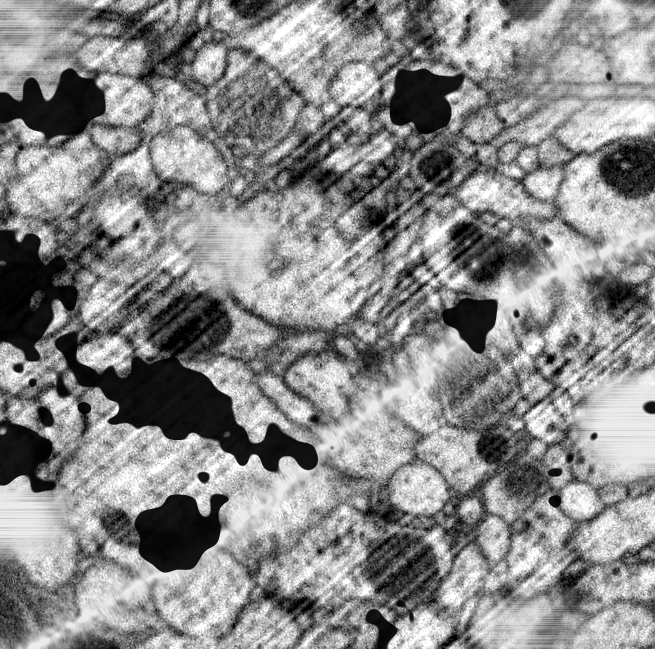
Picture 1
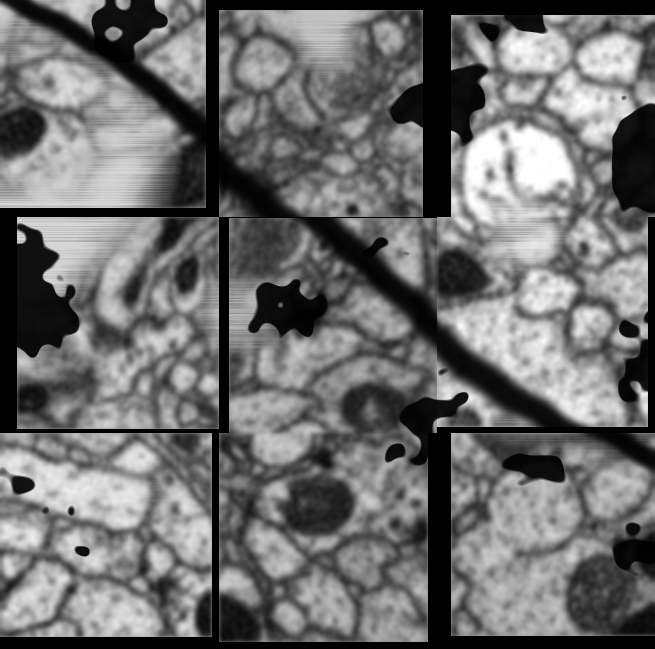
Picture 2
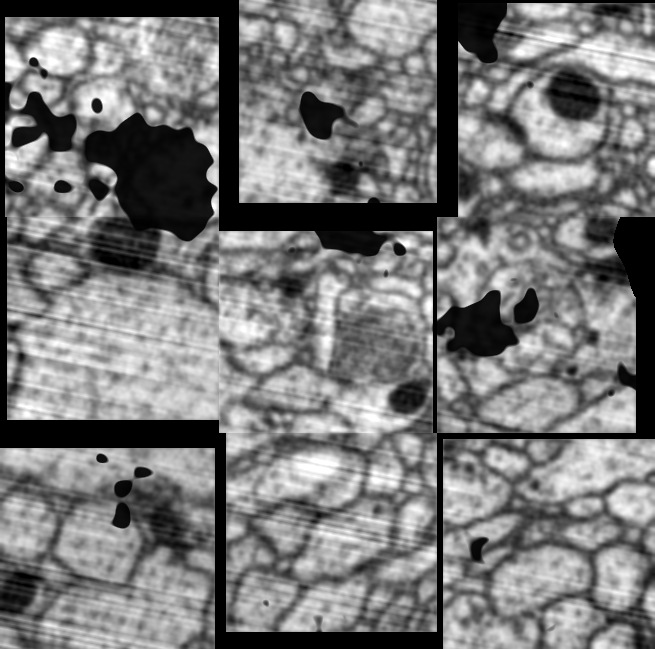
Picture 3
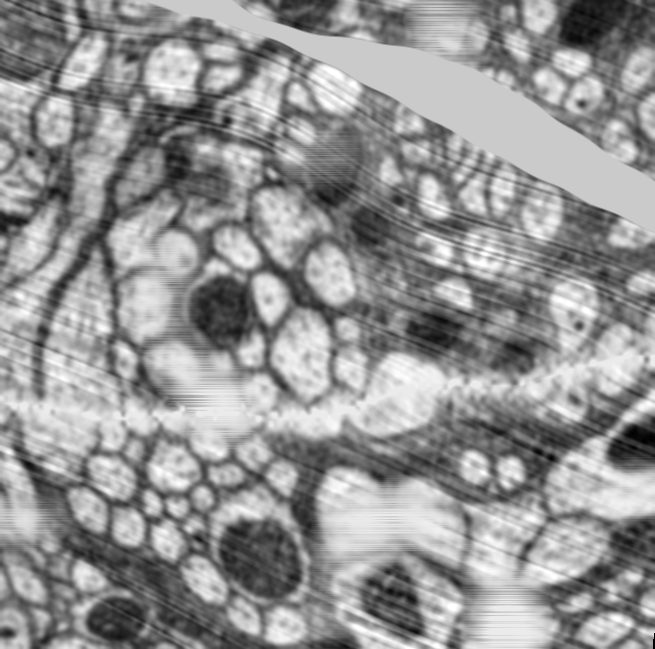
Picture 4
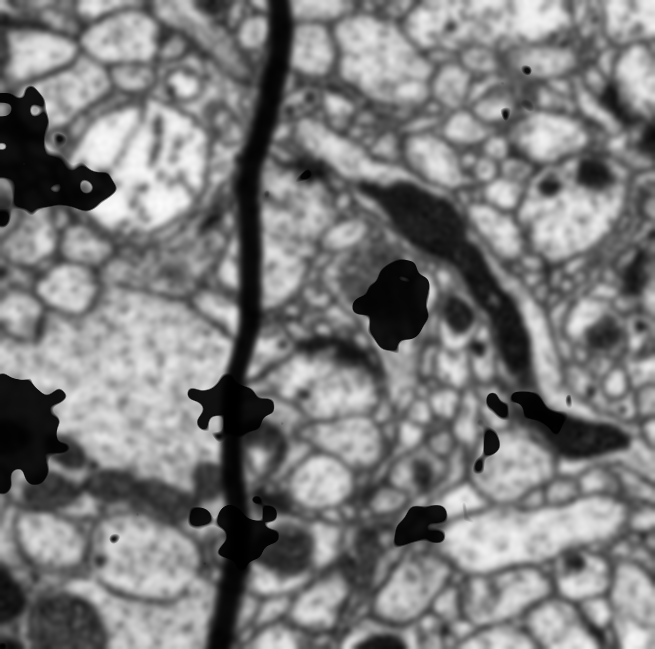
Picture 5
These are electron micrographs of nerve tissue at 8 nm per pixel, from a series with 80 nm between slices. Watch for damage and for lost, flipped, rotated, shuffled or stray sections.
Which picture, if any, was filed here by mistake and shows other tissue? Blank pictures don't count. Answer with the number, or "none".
4

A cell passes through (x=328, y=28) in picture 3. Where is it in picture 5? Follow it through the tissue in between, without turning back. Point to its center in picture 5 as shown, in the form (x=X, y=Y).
(x=308, y=49)

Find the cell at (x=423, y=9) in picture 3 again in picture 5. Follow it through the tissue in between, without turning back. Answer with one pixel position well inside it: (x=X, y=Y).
(x=379, y=61)

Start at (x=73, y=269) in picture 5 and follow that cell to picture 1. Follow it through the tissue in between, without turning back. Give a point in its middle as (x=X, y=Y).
(x=109, y=353)

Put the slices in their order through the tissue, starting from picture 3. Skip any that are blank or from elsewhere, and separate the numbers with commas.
3, 1, 2, 5

